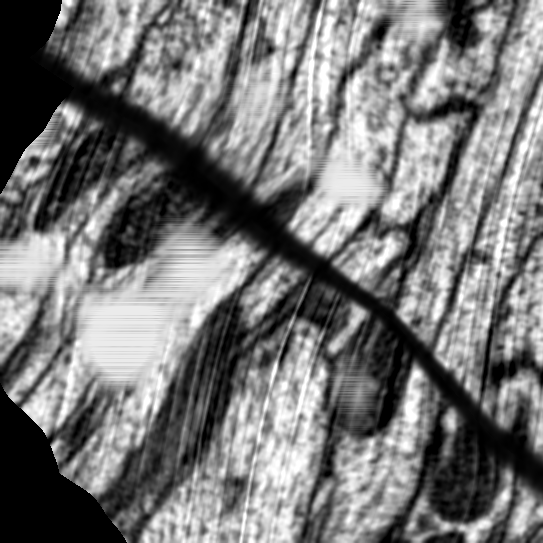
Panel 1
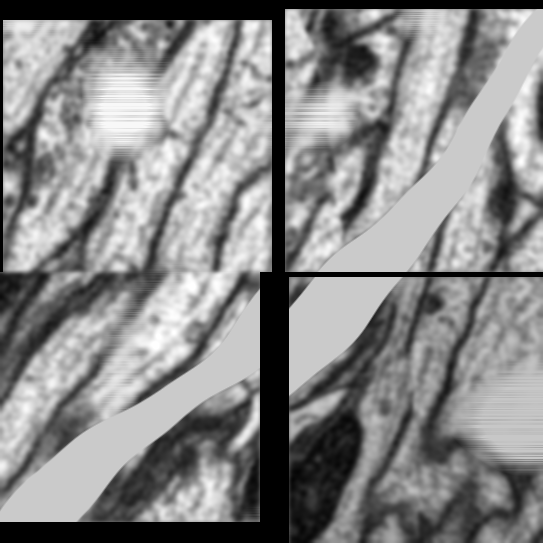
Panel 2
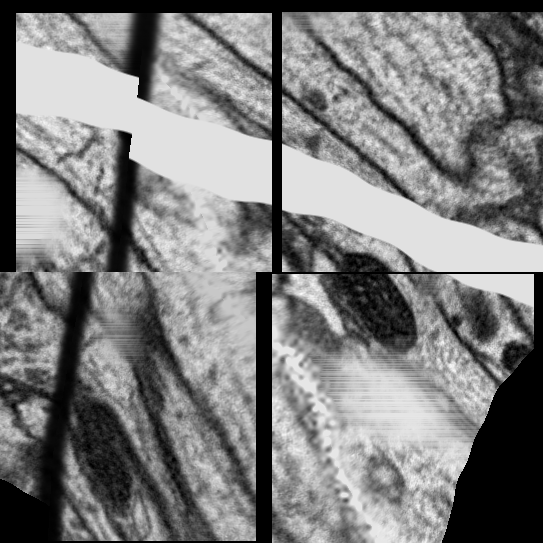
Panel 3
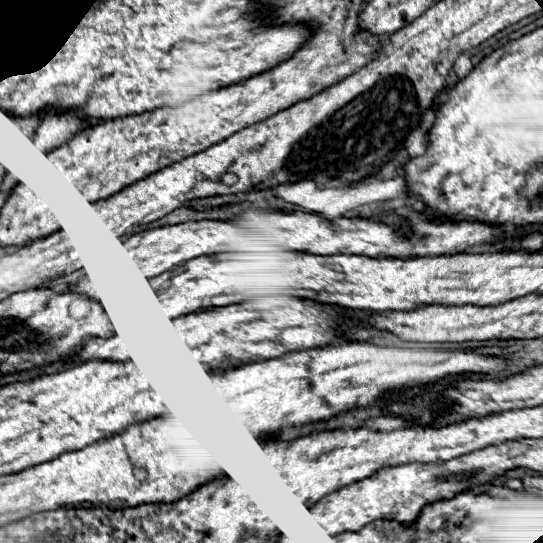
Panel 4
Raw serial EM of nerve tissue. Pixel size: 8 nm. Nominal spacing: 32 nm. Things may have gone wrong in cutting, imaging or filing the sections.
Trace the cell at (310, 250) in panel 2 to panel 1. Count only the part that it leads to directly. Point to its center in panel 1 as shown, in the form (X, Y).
(424, 161)

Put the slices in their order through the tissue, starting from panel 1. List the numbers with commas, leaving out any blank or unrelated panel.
1, 2, 3, 4

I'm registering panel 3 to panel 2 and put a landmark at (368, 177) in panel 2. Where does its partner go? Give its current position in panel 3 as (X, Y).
(191, 82)

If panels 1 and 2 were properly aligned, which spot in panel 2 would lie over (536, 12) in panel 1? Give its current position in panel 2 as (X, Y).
(438, 40)

